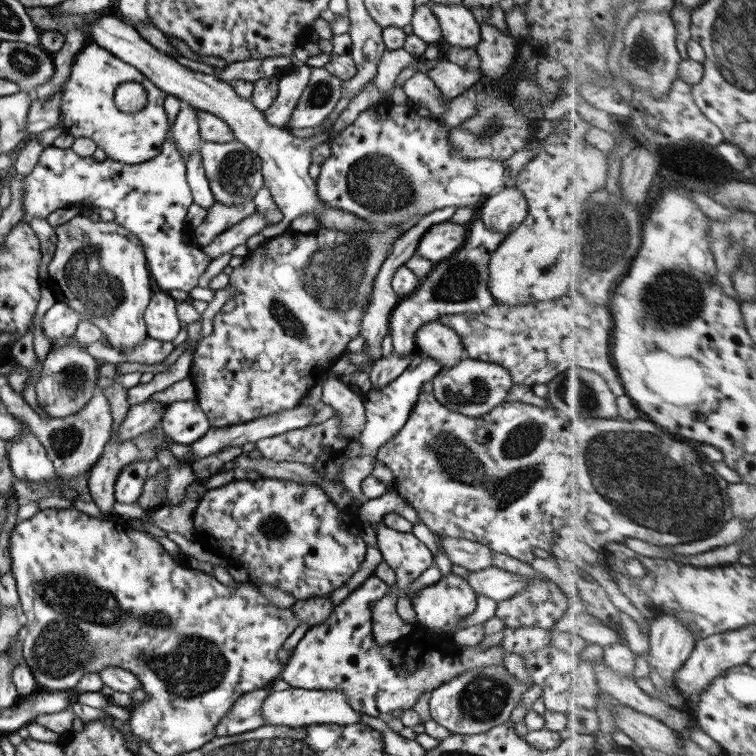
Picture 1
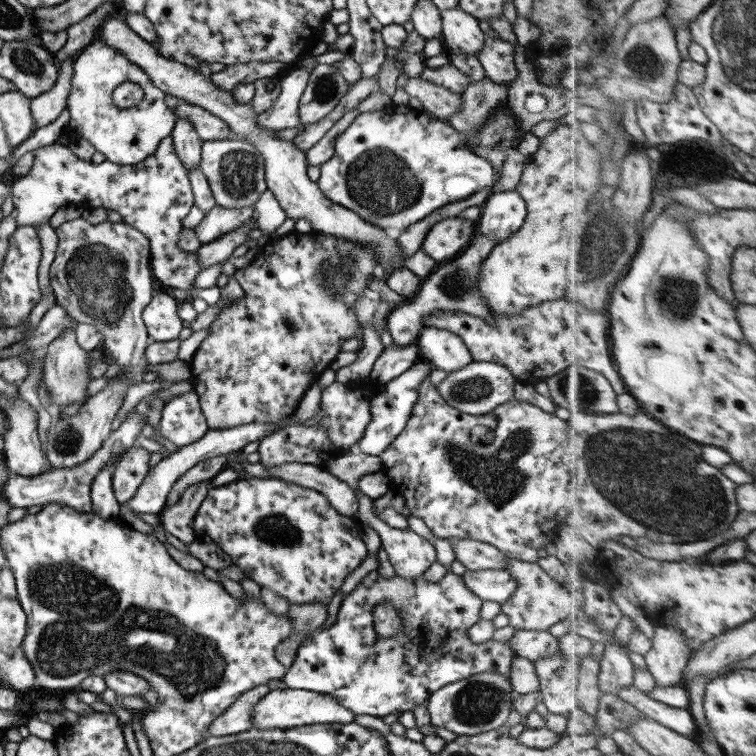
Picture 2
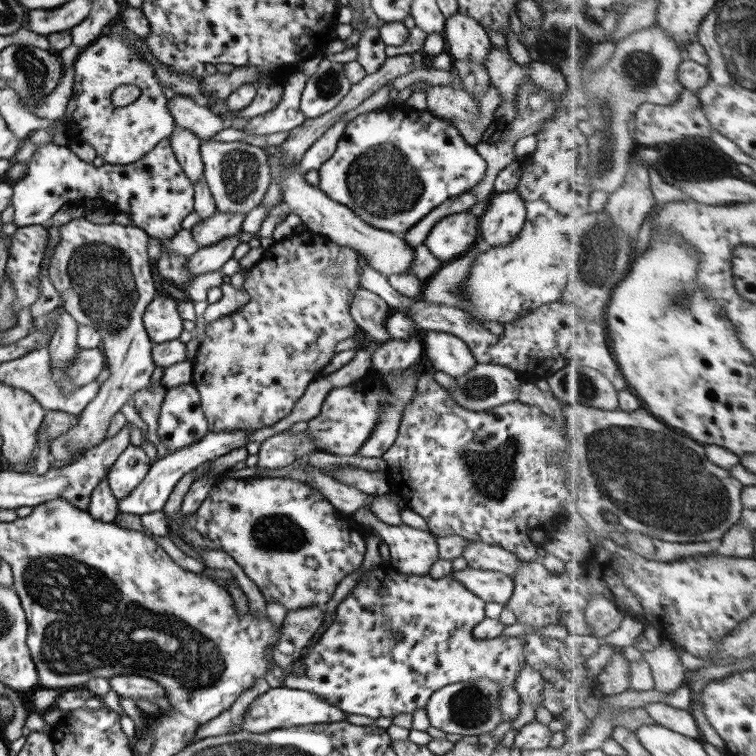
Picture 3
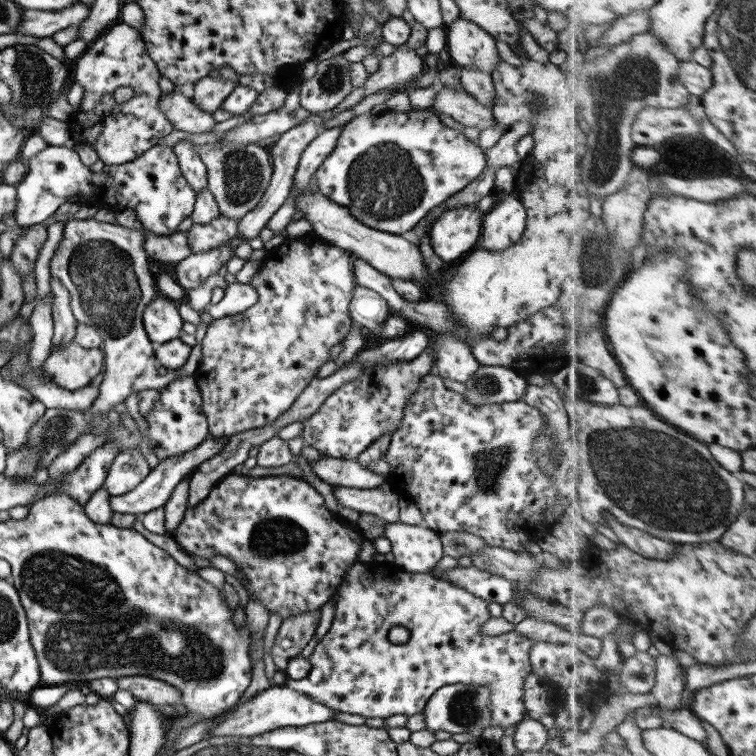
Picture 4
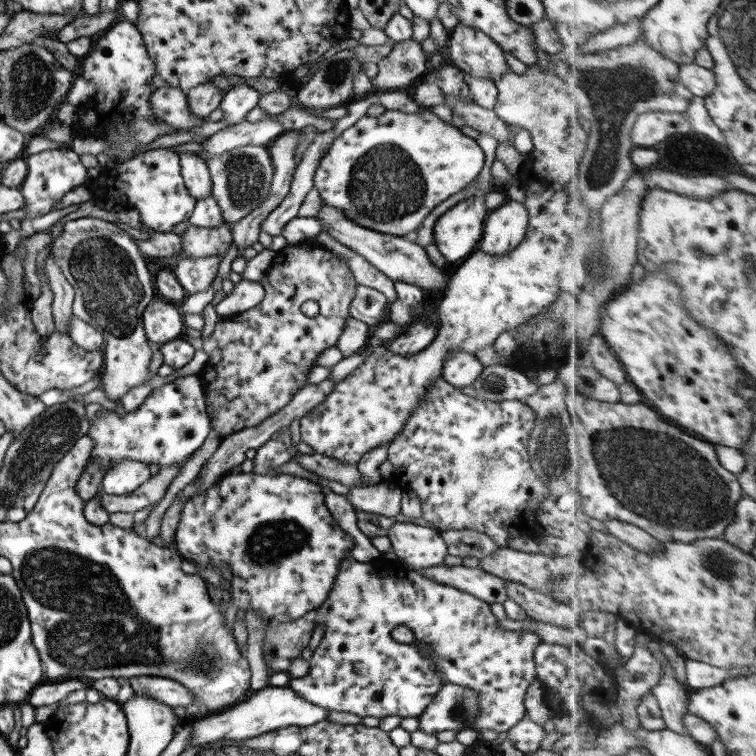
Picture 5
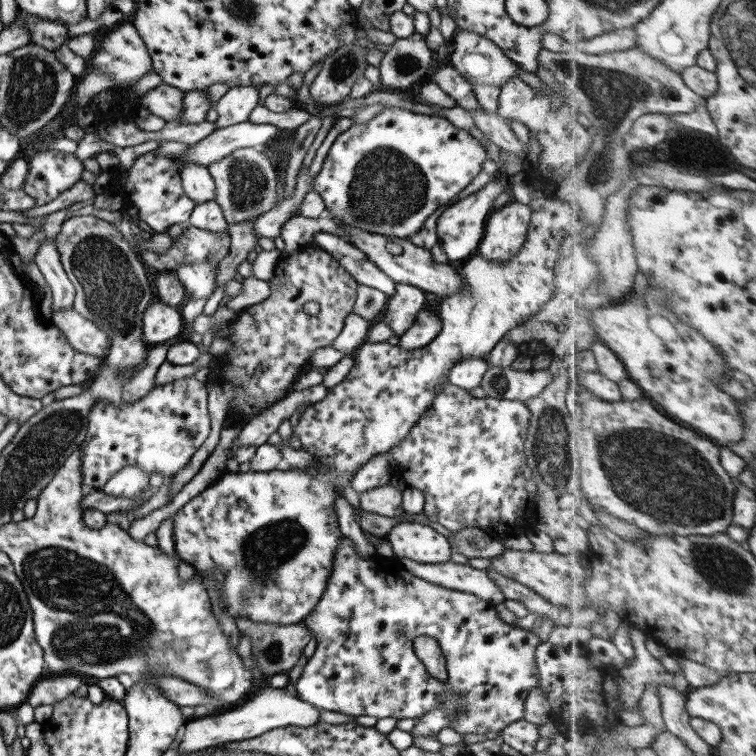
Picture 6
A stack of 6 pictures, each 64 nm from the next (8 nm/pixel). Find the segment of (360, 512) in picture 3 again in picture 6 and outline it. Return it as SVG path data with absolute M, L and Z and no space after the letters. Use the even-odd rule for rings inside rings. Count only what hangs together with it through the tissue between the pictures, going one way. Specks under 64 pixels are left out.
M398 523L386 534L392 554L398 560L408 559L420 564L440 564L452 554L448 540L429 526Z

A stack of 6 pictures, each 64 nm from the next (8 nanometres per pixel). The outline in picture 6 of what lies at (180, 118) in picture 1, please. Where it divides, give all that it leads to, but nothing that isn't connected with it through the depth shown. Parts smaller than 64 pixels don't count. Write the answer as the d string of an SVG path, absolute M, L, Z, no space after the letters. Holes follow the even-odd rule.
M183 163L178 172L183 192L195 204L213 200L215 197L214 182L206 166L197 163Z

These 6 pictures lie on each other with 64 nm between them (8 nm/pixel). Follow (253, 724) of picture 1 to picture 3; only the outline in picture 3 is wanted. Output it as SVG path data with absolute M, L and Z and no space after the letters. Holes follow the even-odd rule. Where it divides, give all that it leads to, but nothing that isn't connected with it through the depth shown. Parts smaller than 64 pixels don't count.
M265 679L255 680L255 684L251 688L247 688L247 690L241 692L237 696L237 700L233 701L233 704L227 710L223 710L215 718L207 720L205 724L201 724L195 730L195 734L193 734L193 741L198 741L205 737L237 732L239 726L241 726L241 722L243 722L243 714L245 714L247 706L251 704L252 700L255 700L255 697L263 694L263 692L267 692L269 689Z

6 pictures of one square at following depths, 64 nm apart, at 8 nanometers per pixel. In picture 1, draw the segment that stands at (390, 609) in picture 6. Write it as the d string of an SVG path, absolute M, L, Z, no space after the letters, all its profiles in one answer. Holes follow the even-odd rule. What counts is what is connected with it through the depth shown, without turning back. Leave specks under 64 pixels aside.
M453 573L445 574L431 586L421 588L409 596L411 607L417 618L416 626L411 629L411 636L402 637L385 646L377 646L372 635L372 606L391 591L396 594L396 582L389 588L375 574L369 574L355 590L348 592L337 605L332 607L324 622L307 629L292 648L287 664L281 671L281 679L293 688L341 691L347 697L347 703L360 715L382 716L397 708L403 711L411 709L421 693L431 692L441 683L467 670L487 665L503 665L503 651L505 651L503 646L485 646L485 648L476 645L461 646L453 641L453 634L458 631L456 624L463 622L477 604L476 594L473 589L469 588L469 583L463 576L460 577Z

